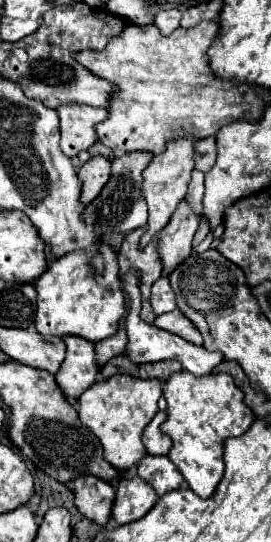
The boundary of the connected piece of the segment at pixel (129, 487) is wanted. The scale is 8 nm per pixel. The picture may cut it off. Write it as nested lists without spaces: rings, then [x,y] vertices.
[[[123,476],[115,502],[111,508],[111,518],[115,524],[129,524],[143,518],[157,502],[155,490],[143,482],[139,476]]]

